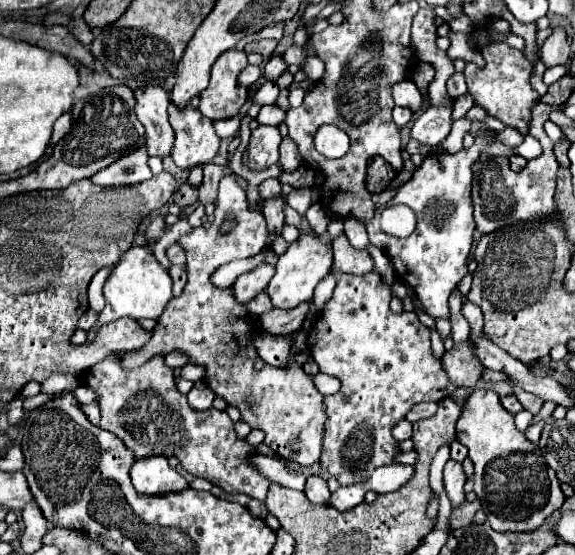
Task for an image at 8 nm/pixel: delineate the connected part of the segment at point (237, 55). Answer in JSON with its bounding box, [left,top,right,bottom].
[199,49,249,121]

